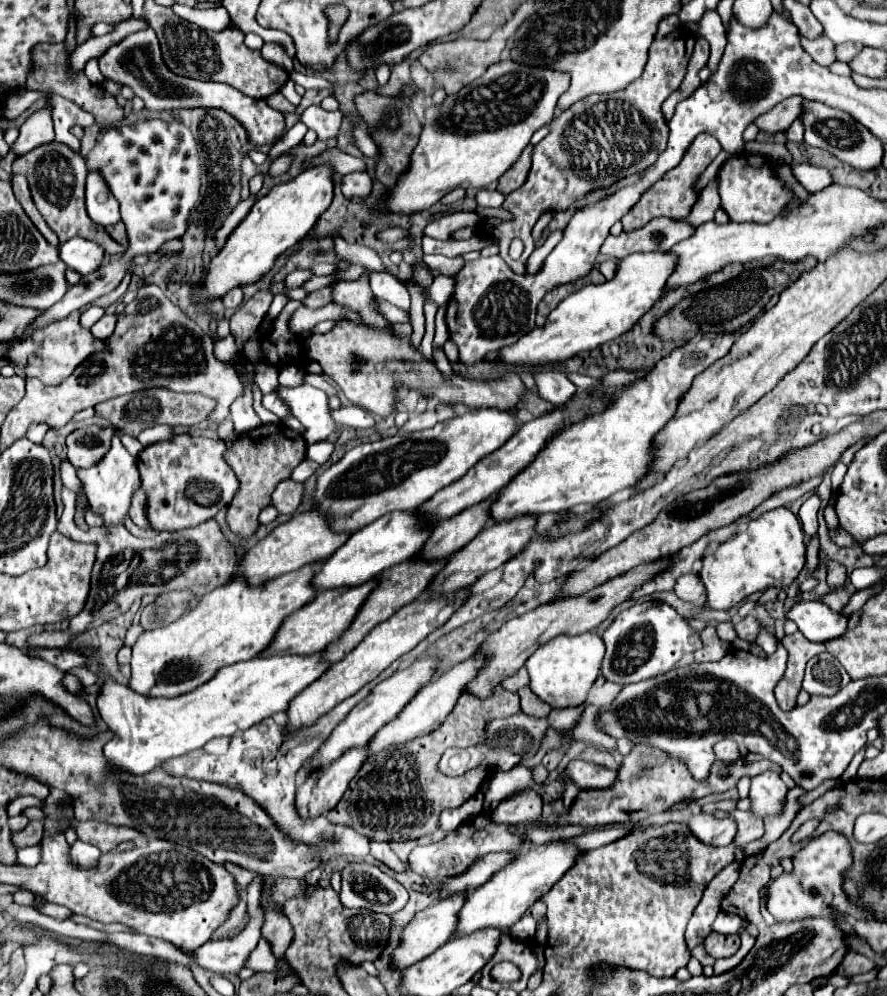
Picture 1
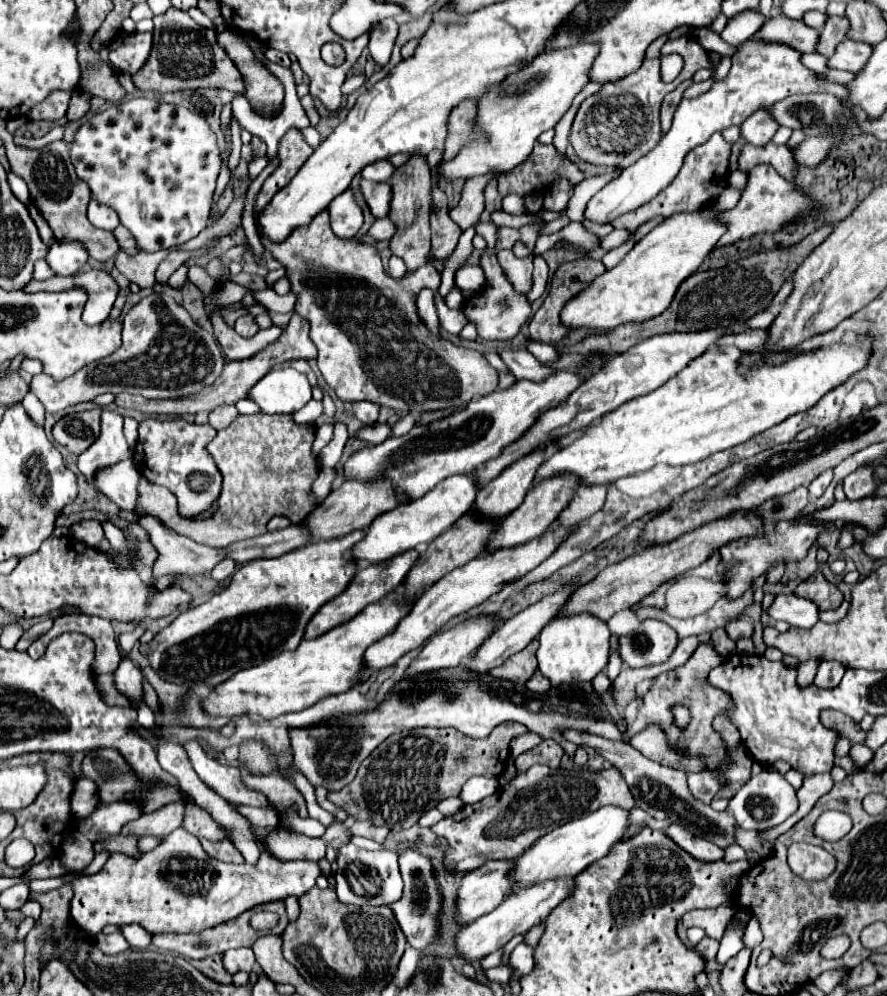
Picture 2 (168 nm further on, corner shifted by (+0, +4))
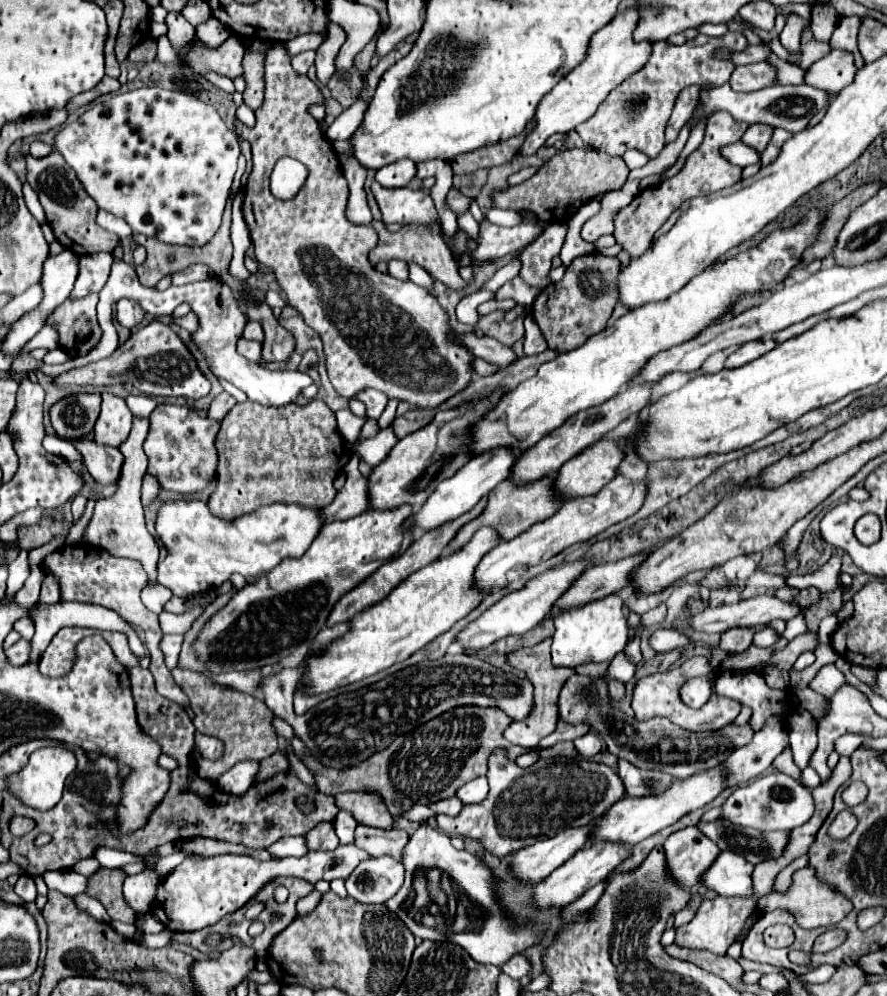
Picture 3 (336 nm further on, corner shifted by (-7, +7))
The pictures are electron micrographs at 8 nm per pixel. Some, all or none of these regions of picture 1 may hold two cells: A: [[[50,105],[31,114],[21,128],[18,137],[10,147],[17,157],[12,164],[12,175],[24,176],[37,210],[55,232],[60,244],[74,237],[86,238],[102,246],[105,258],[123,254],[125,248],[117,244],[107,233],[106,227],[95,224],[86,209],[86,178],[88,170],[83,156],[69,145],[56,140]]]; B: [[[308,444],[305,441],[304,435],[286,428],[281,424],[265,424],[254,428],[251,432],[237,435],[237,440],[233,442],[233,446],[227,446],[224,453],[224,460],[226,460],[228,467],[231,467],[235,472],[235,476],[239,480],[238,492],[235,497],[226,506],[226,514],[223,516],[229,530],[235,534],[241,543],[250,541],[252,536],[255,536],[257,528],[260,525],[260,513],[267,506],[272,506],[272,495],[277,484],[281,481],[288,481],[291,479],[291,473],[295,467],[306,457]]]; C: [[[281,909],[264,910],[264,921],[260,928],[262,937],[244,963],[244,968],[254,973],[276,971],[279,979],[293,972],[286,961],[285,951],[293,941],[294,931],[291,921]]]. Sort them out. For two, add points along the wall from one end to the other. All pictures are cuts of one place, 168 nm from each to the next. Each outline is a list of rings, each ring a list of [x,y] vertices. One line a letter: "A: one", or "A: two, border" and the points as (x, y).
A: two, border (55, 140), (52, 139), (41, 143), (27, 153), (17, 156)
B: one
C: two, border (261, 937), (269, 944), (270, 951), (276, 961), (276, 970)

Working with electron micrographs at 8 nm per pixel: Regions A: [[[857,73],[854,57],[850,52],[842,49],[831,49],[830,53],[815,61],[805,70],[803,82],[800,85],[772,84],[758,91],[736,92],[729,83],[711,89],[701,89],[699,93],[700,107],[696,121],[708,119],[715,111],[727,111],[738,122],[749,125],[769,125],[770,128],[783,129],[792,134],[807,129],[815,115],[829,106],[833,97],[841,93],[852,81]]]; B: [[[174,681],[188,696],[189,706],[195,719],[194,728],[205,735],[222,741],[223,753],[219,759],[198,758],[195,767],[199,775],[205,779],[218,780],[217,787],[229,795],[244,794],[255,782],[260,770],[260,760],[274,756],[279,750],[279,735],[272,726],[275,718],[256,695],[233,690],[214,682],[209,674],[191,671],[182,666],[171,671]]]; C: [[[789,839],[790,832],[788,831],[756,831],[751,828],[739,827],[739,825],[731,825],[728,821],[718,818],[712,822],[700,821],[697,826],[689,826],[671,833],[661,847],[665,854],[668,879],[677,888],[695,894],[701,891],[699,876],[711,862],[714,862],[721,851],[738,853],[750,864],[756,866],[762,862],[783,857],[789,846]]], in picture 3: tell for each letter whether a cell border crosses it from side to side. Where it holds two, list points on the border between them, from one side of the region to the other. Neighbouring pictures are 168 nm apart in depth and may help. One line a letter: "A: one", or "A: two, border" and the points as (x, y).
A: two, border (802, 82), (820, 88), (831, 98)
B: two, border (259, 761), (255, 759), (238, 760), (217, 779)
C: two, border (696, 826), (709, 838), (721, 850)

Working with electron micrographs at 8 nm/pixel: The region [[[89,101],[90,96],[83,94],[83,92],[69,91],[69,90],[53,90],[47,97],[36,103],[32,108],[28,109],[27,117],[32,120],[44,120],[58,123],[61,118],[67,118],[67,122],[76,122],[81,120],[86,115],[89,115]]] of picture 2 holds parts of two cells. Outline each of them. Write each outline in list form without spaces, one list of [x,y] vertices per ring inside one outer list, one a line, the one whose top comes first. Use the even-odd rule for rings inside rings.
[[[53,90],[47,97],[28,109],[27,117],[32,120],[44,120],[58,123],[67,115],[69,103],[74,91]]]
[[[74,91],[69,103],[69,109],[67,109],[67,115],[64,116],[69,124],[81,120],[81,118],[90,114],[89,101],[90,96],[83,94],[83,92]]]

